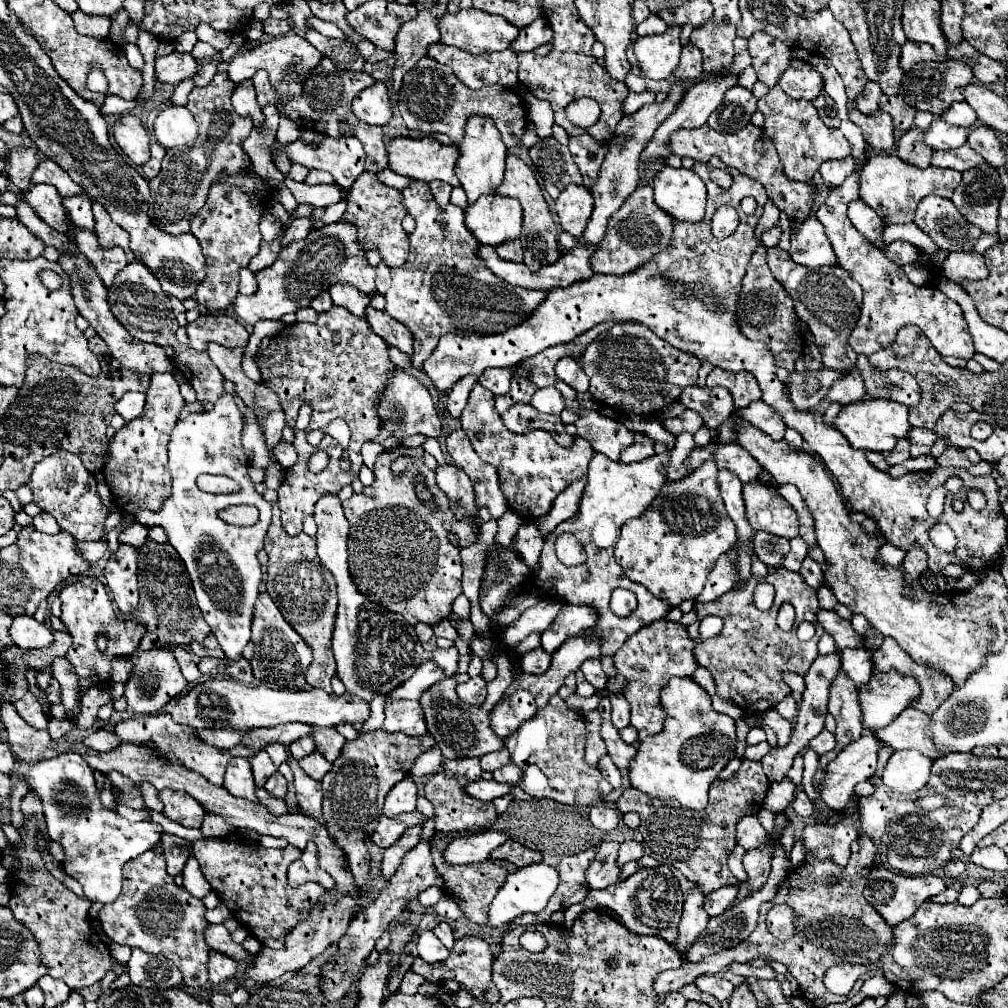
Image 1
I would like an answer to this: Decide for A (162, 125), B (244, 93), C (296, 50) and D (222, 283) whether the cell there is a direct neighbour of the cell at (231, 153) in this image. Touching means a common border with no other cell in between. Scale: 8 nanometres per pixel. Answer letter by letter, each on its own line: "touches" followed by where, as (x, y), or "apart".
A: touches (197, 126)
B: touches (236, 111)
C: touches (230, 77)
D: touches (207, 195)

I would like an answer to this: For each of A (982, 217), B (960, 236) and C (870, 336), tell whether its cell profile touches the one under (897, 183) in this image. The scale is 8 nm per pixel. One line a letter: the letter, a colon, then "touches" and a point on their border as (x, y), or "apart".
A: touches (957, 186)
B: touches (924, 197)
C: touches (858, 177)

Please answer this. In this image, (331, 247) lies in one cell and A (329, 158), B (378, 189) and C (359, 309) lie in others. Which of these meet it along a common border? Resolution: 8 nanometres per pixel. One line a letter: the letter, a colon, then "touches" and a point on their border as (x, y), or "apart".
A: apart
B: touches (356, 233)
C: touches (351, 285)

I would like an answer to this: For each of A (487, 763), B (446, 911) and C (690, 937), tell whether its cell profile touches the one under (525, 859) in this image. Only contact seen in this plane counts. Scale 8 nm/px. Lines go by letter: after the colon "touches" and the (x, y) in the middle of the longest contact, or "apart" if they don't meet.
A: apart
B: apart
C: apart

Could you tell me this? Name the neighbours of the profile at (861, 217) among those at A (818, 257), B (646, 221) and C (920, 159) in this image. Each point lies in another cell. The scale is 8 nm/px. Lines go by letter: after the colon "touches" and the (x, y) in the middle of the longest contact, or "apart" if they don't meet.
A: apart
B: apart
C: apart

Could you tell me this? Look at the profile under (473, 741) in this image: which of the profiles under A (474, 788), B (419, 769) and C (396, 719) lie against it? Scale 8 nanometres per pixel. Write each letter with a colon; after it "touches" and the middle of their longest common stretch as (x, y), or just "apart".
A: apart
B: touches (440, 750)
C: touches (424, 717)

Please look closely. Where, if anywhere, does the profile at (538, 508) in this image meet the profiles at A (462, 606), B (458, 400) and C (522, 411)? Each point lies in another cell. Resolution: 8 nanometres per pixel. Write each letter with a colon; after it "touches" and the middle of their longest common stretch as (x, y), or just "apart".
A: apart
B: touches (467, 399)
C: touches (535, 429)

